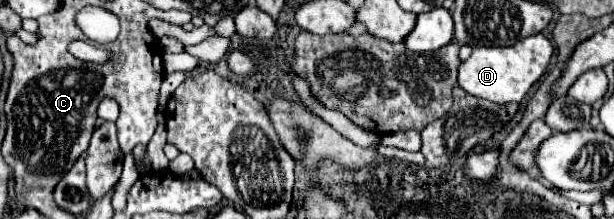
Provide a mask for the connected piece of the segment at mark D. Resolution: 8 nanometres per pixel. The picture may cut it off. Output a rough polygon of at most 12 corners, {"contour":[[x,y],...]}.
{"contour":[[551,41],[475,47],[459,87],[493,103],[519,103],[543,75]]}

